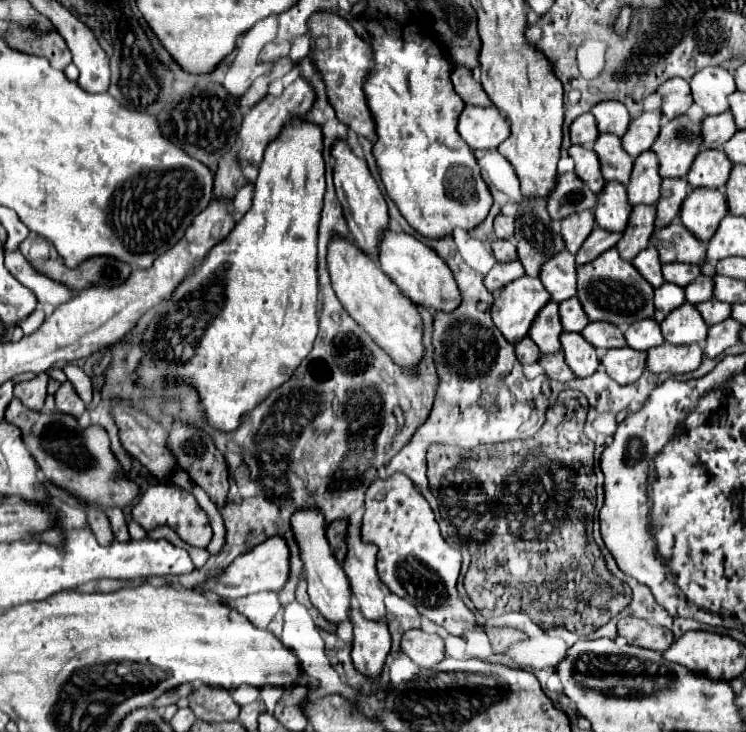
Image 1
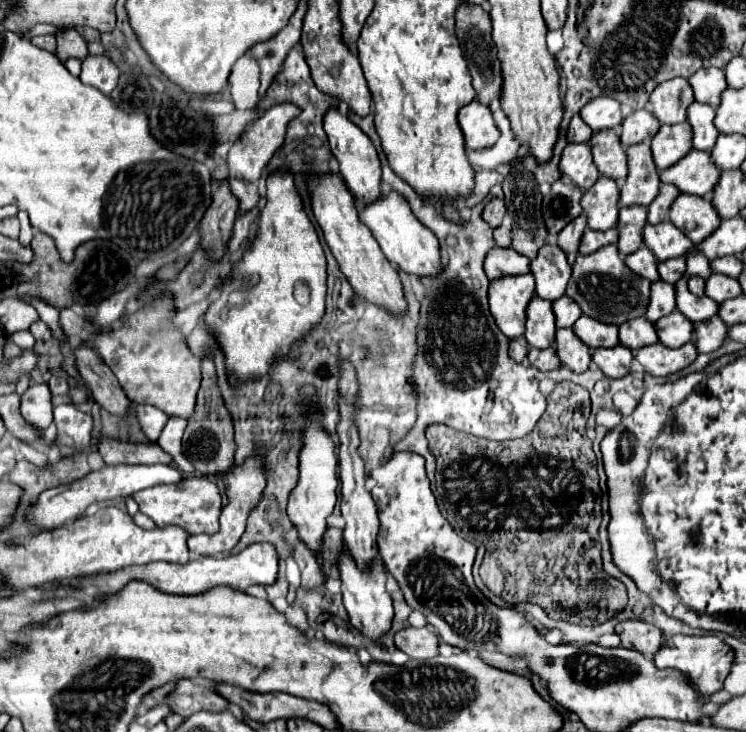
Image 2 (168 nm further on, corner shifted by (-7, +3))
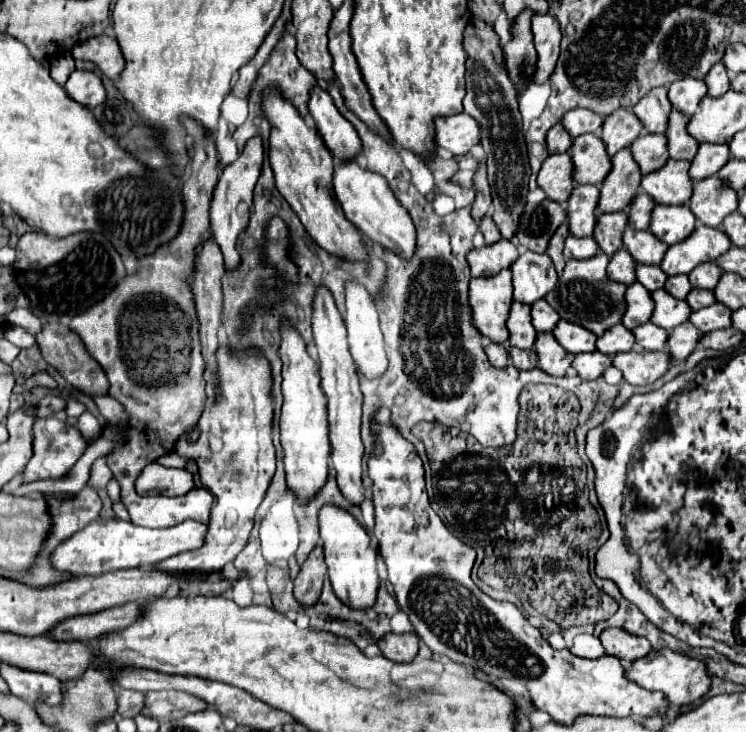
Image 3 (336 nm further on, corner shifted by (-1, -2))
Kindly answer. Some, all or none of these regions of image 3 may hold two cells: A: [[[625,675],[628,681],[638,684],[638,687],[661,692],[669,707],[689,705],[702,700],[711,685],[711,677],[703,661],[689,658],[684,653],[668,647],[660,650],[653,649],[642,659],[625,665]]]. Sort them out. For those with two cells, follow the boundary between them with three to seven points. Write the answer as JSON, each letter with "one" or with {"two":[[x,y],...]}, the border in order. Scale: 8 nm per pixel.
{"A":"one"}

